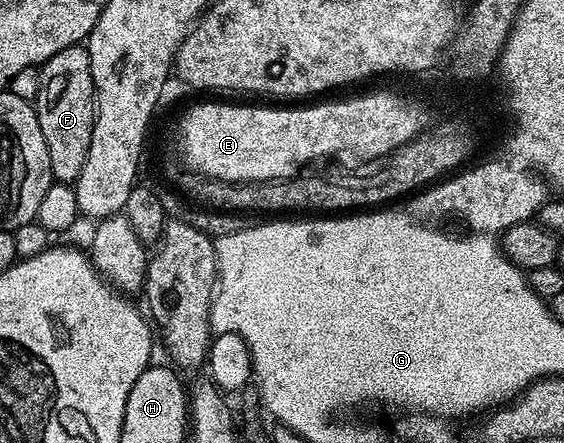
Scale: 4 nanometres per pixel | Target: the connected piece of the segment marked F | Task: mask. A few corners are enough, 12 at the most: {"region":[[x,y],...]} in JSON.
{"region":[[86,45],[43,63],[33,105],[51,177],[73,184],[95,123]]}

